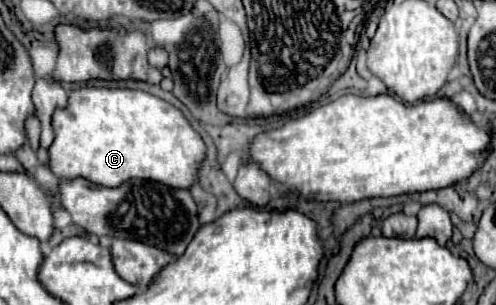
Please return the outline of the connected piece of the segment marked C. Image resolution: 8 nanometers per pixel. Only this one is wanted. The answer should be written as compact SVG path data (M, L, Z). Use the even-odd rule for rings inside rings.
M97 86L77 88L69 94L67 106L57 108L53 112L51 126L55 130L55 140L47 148L49 168L61 180L71 180L73 176L85 176L93 184L117 186L121 184L121 180L145 178L145 180L157 180L171 188L189 188L197 180L199 162L205 158L205 144L201 136L189 126L185 116L169 102L151 96L143 90L129 90L129 88L113 90Z

